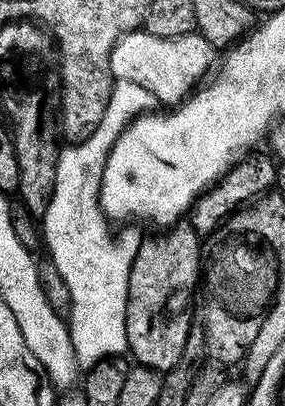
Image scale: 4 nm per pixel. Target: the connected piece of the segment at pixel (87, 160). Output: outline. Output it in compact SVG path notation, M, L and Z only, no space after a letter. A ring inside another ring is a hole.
M115 81L108 107L104 107L104 116L100 118L100 124L96 131L88 139L77 143L70 143L59 152L56 163L56 187L52 191L52 199L48 203L48 211L40 219L40 233L44 238L45 248L50 248L49 260L54 265L64 282L68 285L71 296L71 307L68 312L68 328L72 347L78 356L79 366L89 367L105 357L117 357L127 352L126 348L126 296L128 295L128 275L134 262L134 256L138 254L140 236L134 227L126 227L118 238L110 234L111 222L102 211L98 203L98 192L102 182L102 172L106 166L108 155L116 143L116 139L126 130L126 126L144 113L151 112L156 102L152 91L148 87L140 87L140 83L128 83L127 81Z

